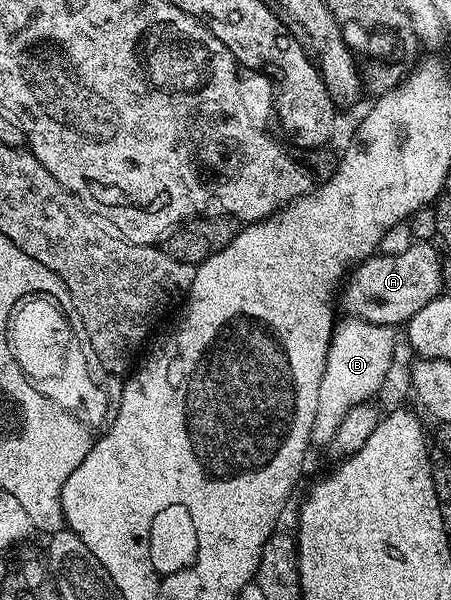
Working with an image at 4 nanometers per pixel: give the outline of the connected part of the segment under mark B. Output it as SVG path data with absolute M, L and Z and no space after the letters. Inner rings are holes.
M358 318L344 321L331 335L321 390L317 390L317 414L311 431L311 443L315 446L327 446L345 414L358 404L366 404L372 399L371 395L386 382L391 372L391 359L395 356L394 327Z

